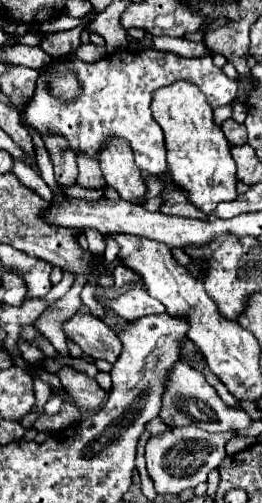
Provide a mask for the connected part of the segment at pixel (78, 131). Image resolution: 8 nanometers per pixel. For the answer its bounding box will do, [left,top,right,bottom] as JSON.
[22,49,238,173]

